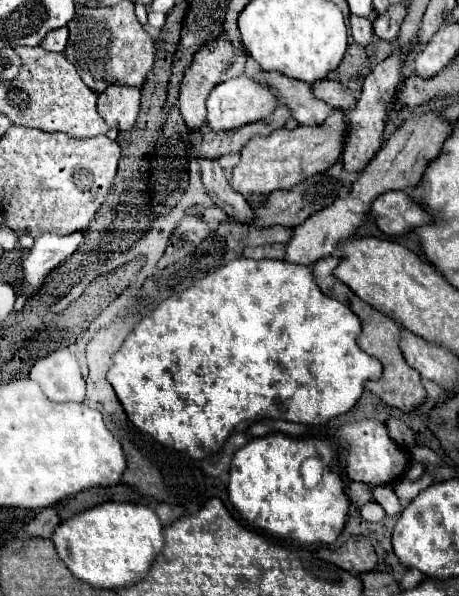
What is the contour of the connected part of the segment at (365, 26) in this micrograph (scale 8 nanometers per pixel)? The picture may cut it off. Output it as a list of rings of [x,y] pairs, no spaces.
[[[350,16],[350,30],[352,30],[354,40],[360,46],[370,46],[372,44],[372,38],[376,38],[374,36],[374,30],[372,30],[372,22],[368,18]]]

